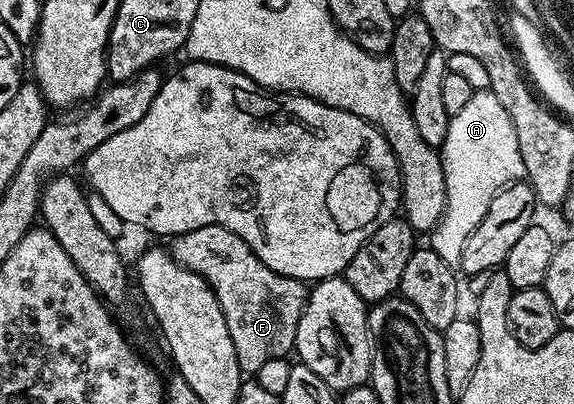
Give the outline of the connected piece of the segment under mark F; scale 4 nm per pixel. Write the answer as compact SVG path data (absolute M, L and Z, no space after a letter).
M224 225L178 233L171 238L170 252L177 263L202 275L214 291L245 374L254 375L262 363L293 352L298 319L308 301L309 286L305 282L270 271L242 238Z

